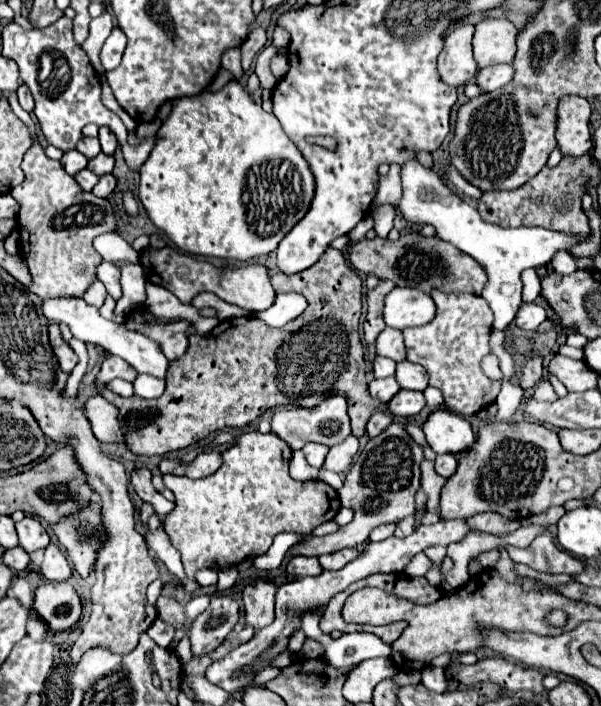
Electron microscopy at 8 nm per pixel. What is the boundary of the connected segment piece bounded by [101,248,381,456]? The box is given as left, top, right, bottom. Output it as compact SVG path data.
M329 248L325 256L313 268L307 268L299 274L283 274L277 272L271 278L277 292L299 292L307 298L307 310L295 320L287 322L281 328L271 328L261 324L257 318L231 318L219 322L209 336L193 334L189 336L189 348L181 360L169 364L167 390L157 400L147 400L141 396L123 398L107 388L101 390L111 404L119 408L121 428L125 428L127 446L135 454L169 454L181 448L187 448L211 432L223 428L243 428L255 418L259 418L265 410L293 404L301 408L315 408L323 402L325 396L341 394L349 402L351 414L351 430L353 436L361 438L365 434L365 424L373 412L373 404L381 404L373 400L367 392L365 378L365 360L361 356L363 346L359 342L359 318L361 318L361 278L347 266L345 256L337 248Z

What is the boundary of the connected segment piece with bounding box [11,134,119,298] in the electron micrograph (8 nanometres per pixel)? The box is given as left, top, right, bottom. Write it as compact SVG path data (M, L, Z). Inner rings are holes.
M33 134L33 146L27 150L21 168L25 172L25 182L13 188L11 196L21 206L17 214L17 222L19 222L19 236L21 236L21 256L29 264L29 270L33 276L33 284L29 286L29 290L39 298L51 298L51 296L81 298L87 292L87 288L97 280L97 266L103 262L103 258L93 248L93 240L101 234L119 230L115 206L107 198L99 198L93 192L81 190L75 178L63 170L61 162L51 160L45 154L35 134ZM67 208L71 208L71 214L63 214Z

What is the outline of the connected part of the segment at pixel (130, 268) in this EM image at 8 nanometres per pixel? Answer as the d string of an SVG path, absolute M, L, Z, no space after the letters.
M140 263L125 264L121 268L120 284L122 298L116 302L115 313L124 314L127 306L144 303L146 300L146 274Z

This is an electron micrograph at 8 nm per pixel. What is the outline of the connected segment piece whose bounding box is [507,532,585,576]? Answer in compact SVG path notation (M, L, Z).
M549 532L538 536L527 548L507 546L507 554L513 562L521 562L521 564L527 564L535 570L549 572L549 574L565 572L565 574L577 576L585 570L585 564L579 558L573 558L571 554L559 550L553 544L553 538Z

